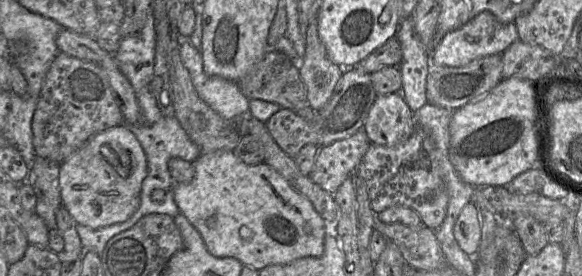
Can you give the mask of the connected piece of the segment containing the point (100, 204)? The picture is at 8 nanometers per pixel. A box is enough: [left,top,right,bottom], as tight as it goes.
[59,124,147,229]

